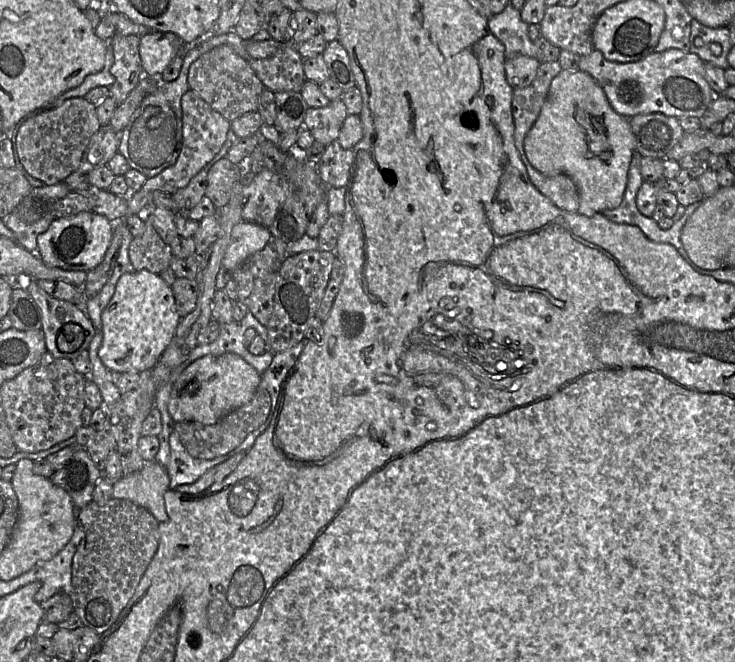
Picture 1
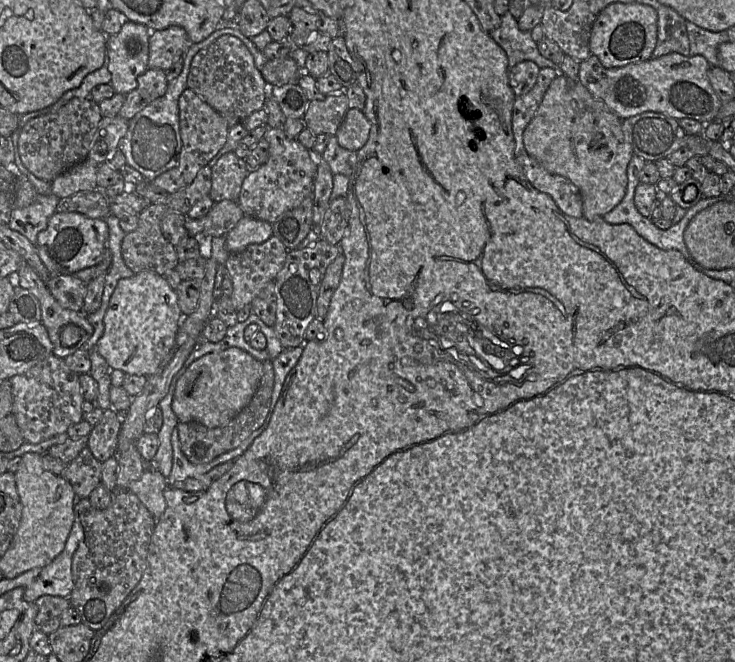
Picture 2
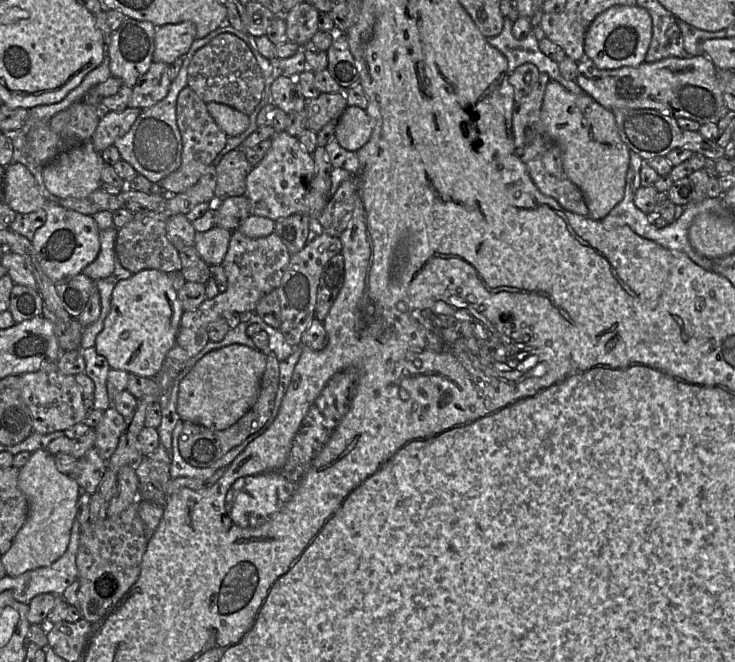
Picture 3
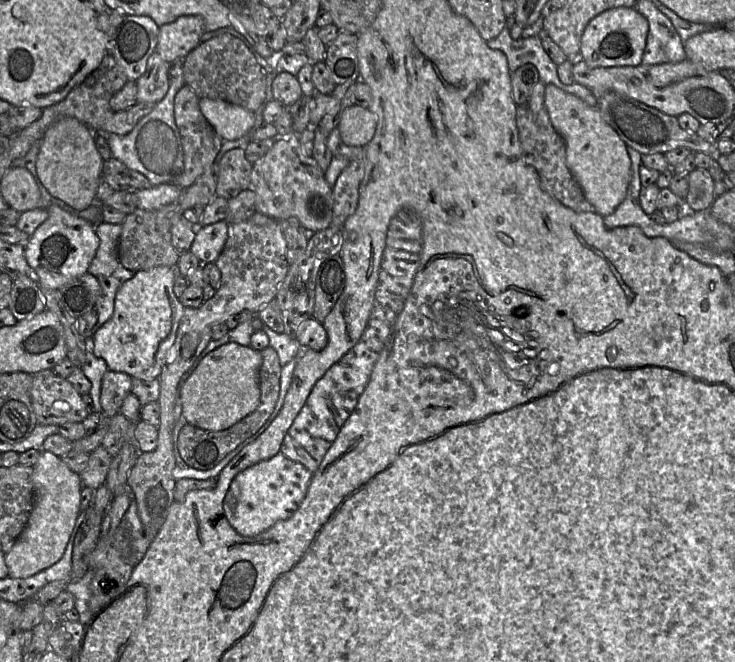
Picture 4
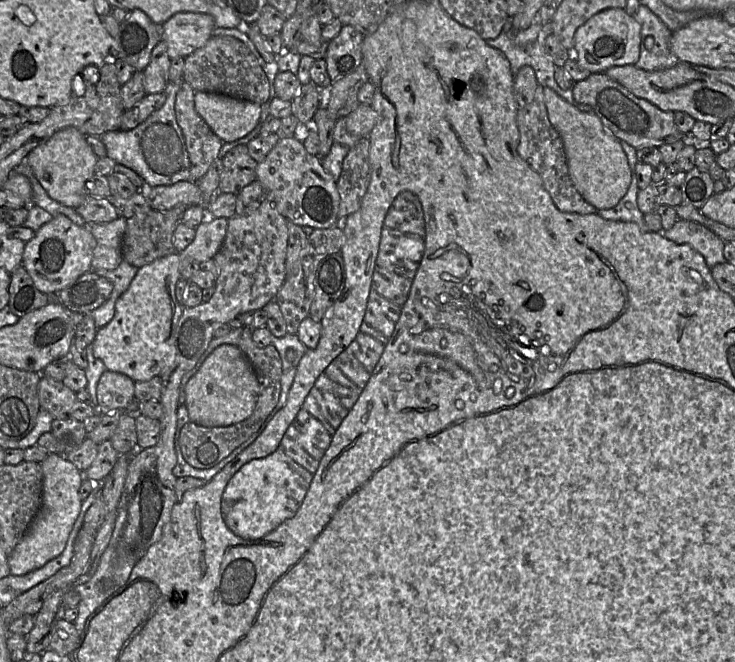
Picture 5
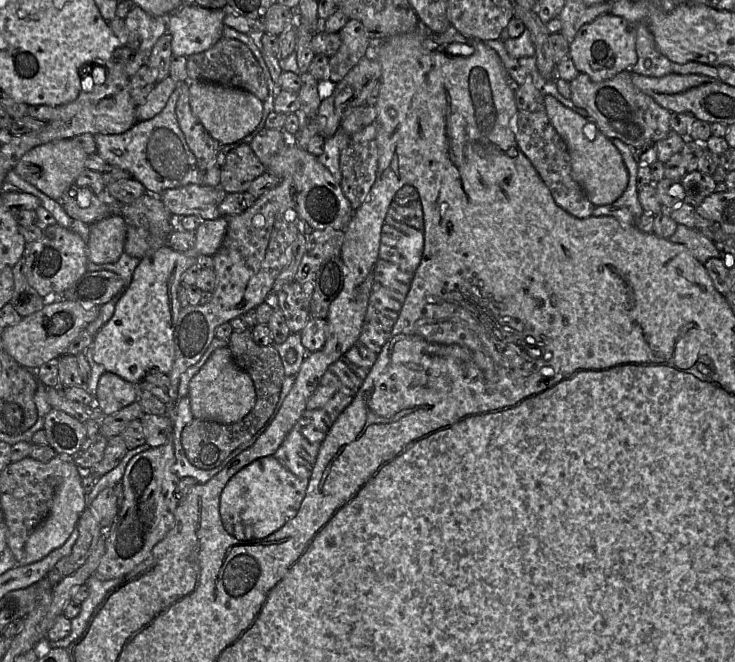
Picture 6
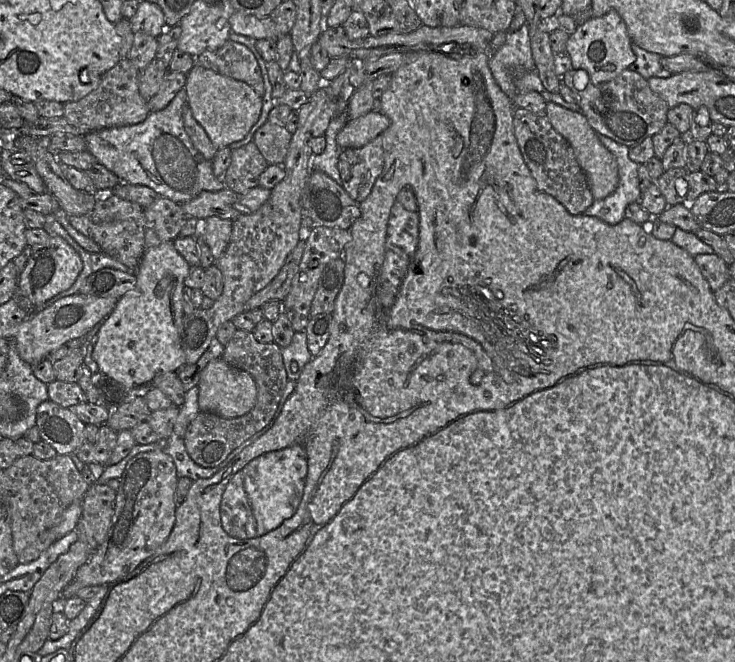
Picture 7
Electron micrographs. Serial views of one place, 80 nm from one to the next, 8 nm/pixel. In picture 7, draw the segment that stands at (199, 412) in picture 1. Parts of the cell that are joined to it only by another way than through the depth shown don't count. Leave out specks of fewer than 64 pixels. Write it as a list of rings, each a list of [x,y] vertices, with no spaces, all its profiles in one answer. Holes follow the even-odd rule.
[[[222,358],[212,360],[200,373],[198,404],[200,411],[224,418],[237,418],[248,413],[256,404],[257,385],[246,371],[228,365]]]

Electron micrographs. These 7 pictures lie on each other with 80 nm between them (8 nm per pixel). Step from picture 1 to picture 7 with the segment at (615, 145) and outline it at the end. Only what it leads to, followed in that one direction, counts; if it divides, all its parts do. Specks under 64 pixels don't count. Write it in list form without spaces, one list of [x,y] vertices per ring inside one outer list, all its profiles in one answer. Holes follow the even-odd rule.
[[[553,102],[546,103],[546,116],[553,128],[572,146],[575,157],[584,171],[594,200],[601,200],[617,188],[619,176],[614,155],[601,143],[598,133],[590,126],[587,118],[577,111],[569,110]]]

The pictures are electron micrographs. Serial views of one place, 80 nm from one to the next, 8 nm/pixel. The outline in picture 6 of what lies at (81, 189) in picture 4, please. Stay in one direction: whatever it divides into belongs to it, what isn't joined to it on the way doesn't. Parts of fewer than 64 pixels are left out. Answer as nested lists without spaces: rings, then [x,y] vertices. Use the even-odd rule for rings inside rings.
[[[63,138],[39,145],[26,152],[15,166],[14,171],[22,179],[60,203],[64,191],[75,185],[77,177],[86,169],[87,157],[88,154],[73,138]]]

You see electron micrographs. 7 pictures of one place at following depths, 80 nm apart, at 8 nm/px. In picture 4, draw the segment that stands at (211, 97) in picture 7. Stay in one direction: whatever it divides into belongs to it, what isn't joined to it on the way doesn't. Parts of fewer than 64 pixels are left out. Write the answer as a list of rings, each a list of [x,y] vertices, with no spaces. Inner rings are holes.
[[[200,98],[199,108],[223,140],[238,140],[255,122],[254,112],[223,100]]]

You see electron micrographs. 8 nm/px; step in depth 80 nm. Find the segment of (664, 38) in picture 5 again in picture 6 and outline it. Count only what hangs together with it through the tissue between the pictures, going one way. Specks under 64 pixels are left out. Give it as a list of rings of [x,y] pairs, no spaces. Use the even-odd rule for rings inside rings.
[[[645,23],[636,24],[636,53],[638,61],[629,69],[631,72],[656,78],[673,72],[673,62],[658,51]]]

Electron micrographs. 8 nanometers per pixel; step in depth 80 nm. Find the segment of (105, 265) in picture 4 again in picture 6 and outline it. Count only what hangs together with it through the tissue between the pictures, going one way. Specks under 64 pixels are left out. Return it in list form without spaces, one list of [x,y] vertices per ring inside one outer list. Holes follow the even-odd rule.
[[[111,215],[90,224],[88,260],[95,264],[115,263],[124,253],[127,224],[121,215]]]

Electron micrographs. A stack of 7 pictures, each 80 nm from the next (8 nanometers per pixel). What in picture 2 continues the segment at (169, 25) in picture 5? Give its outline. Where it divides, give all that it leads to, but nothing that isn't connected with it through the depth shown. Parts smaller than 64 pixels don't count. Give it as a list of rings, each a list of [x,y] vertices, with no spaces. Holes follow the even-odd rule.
[[[180,26],[152,30],[149,37],[148,67],[167,71],[184,57],[191,44],[186,30]]]

